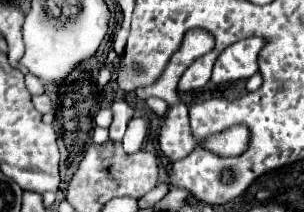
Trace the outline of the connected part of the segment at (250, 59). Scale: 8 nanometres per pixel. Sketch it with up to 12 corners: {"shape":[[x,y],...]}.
{"shape":[[264,39],[230,45],[212,71],[214,84],[247,80],[256,73]]}

